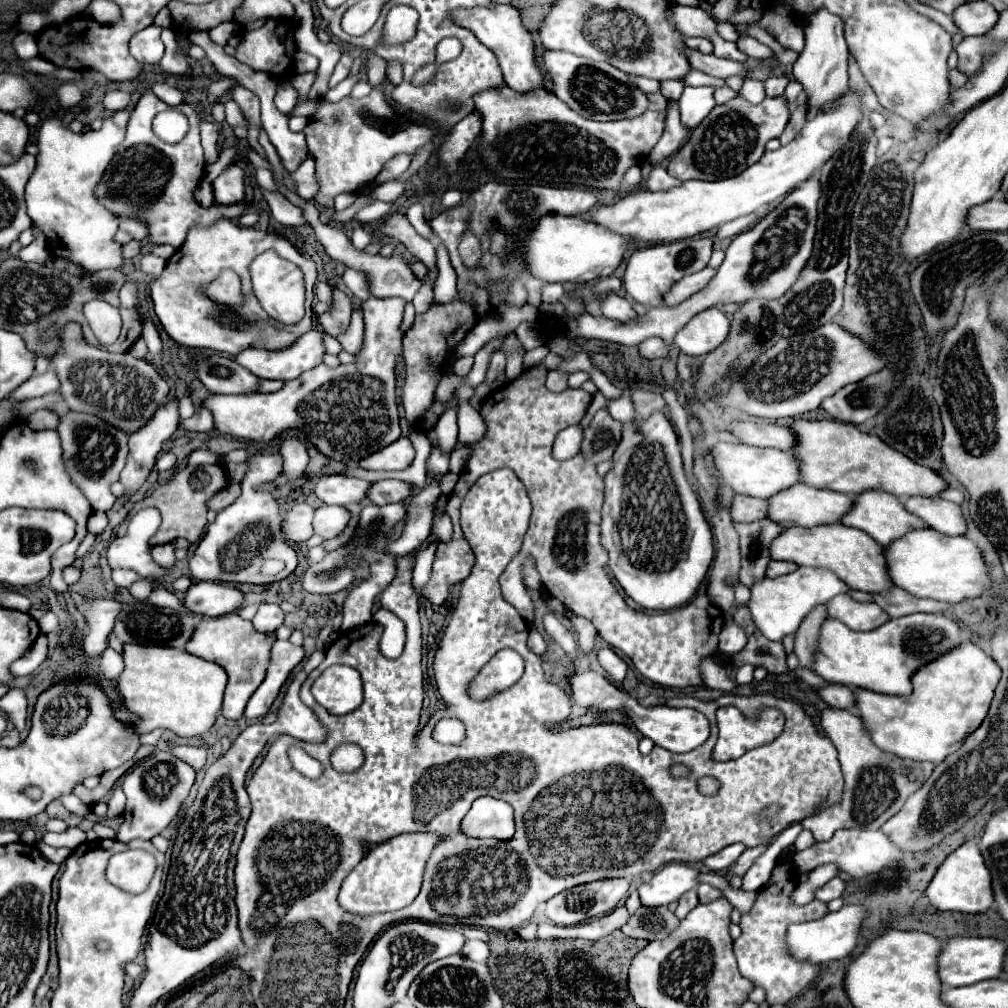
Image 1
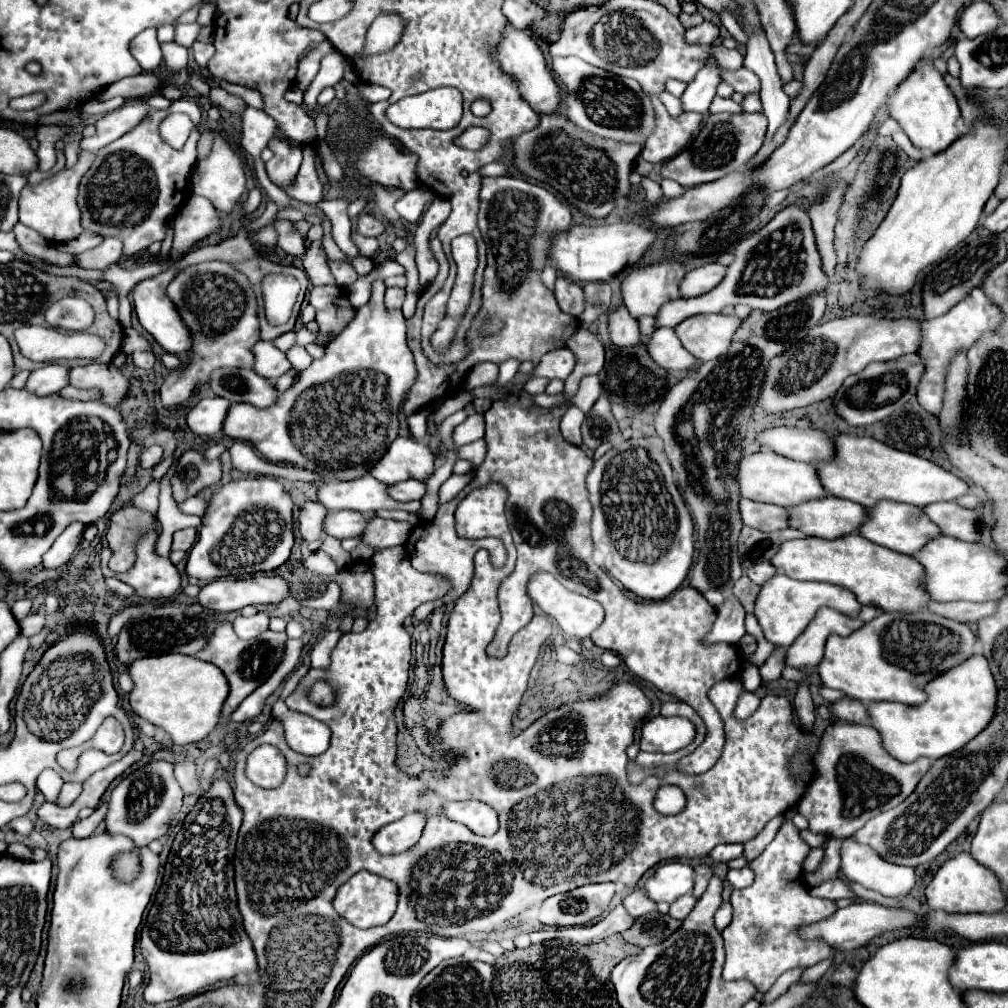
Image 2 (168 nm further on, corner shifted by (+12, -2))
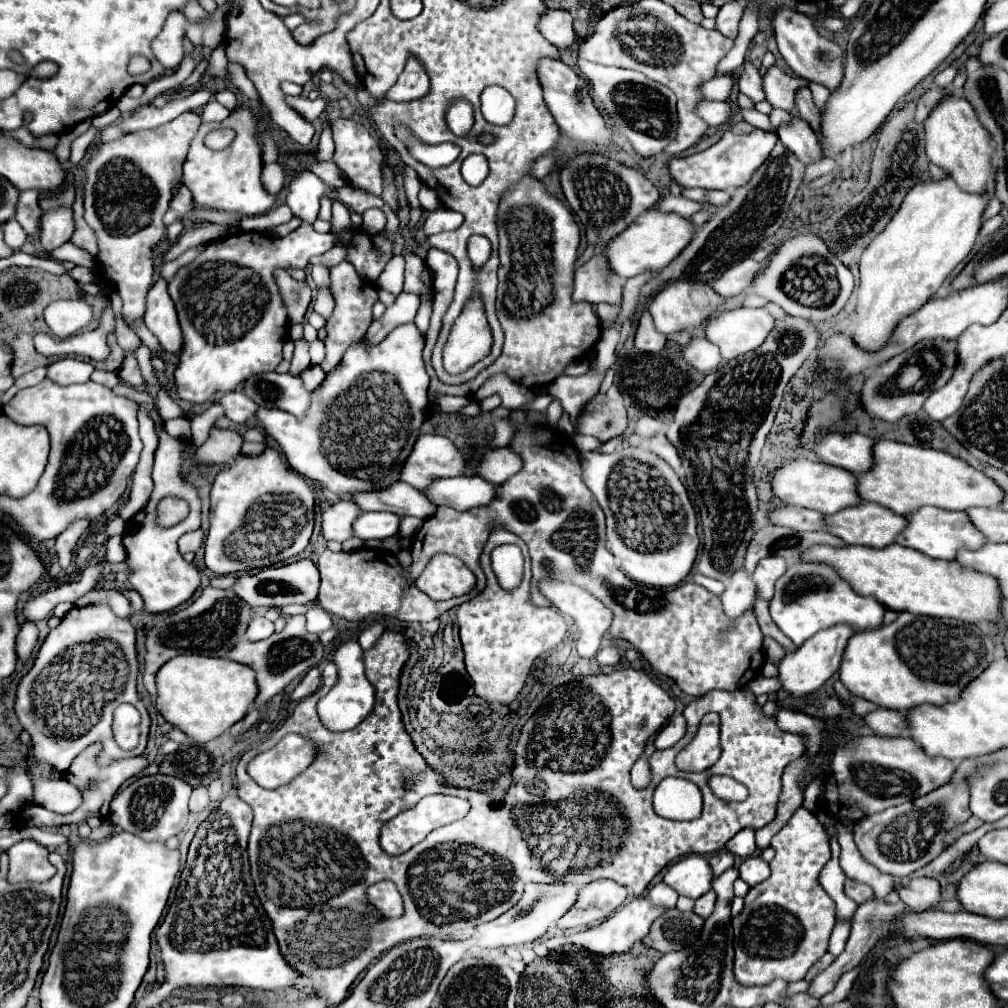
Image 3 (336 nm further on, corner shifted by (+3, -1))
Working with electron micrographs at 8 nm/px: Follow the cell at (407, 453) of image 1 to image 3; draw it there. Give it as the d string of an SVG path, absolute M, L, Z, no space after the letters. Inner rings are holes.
M421 434L401 470L401 480L417 490L425 490L437 478L453 478L463 474L465 454L449 438Z

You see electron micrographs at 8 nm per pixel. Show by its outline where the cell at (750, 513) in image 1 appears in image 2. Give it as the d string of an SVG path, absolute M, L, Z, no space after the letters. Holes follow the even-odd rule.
M742 499L740 501L740 517L742 517L744 525L756 527L760 531L778 531L778 529L788 527L786 511L784 511L784 507L778 507L778 505Z

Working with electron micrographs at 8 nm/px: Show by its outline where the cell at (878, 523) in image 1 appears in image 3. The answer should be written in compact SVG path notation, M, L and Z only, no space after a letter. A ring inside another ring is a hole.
M925 506L915 510L907 516L909 524L907 528L897 536L897 544L919 550L927 554L929 558L941 558L941 560L955 560L959 550L979 550L987 544L987 538L969 522L969 516L965 512L949 512L933 506Z

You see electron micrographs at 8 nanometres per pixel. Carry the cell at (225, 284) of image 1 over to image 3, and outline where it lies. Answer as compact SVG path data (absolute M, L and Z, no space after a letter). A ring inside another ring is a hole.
M307 224L299 226L285 238L265 232L239 230L211 242L191 264L177 270L175 278L169 282L169 294L175 302L179 324L183 330L183 350L179 356L179 366L175 370L179 398L203 404L217 392L235 390L239 384L245 382L245 378L251 378L253 374L275 370L275 366L283 360L281 348L287 340L289 320L279 286L273 280L273 270L305 268L313 256L331 250L335 246L333 240L335 236L332 233L316 232Z

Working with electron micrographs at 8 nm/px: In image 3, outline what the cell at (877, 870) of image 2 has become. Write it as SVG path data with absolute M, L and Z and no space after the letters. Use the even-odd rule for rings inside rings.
M913 878L907 886L899 886L899 898L911 912L937 908L941 902L941 888L935 878Z

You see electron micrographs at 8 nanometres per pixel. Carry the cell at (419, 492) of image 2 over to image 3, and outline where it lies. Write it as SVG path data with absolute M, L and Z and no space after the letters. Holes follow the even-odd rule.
M457 476L457 478L441 478L439 482L433 482L425 494L431 498L437 506L449 506L459 512L477 508L477 506L489 506L489 502L495 498L497 484L487 482L481 476Z

